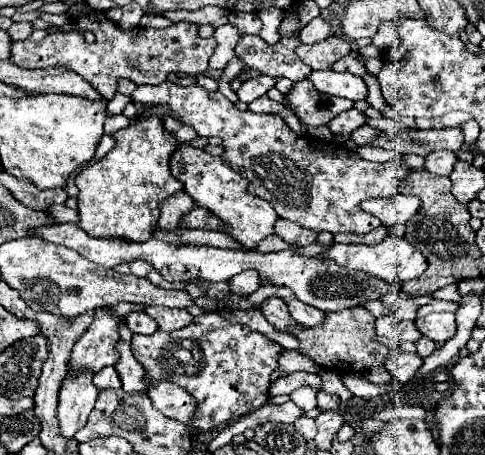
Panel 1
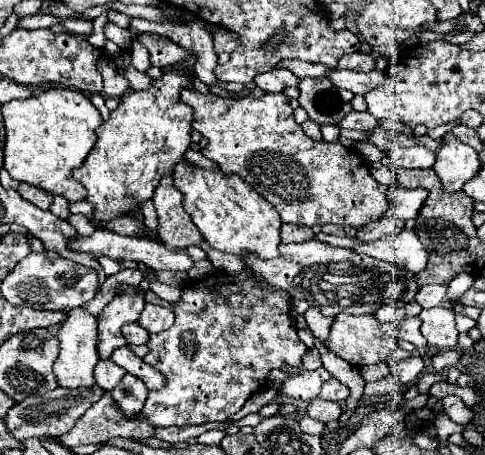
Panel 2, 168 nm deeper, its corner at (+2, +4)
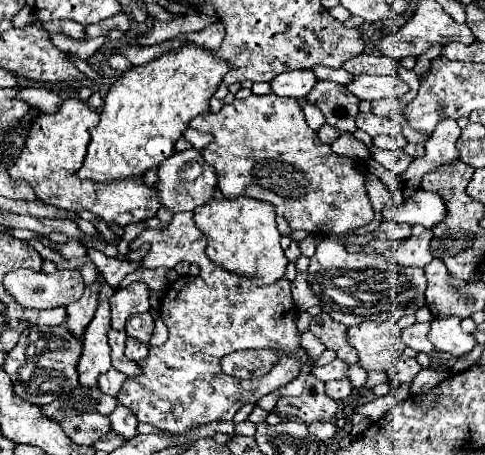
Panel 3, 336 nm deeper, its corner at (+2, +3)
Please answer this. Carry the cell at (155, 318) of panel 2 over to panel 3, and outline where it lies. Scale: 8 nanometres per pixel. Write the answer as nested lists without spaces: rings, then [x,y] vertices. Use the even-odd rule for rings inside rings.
[[[141,313],[141,315],[133,315],[131,321],[127,321],[127,327],[125,327],[127,335],[141,341],[141,343],[147,343],[151,333],[153,333],[153,317],[151,313]]]

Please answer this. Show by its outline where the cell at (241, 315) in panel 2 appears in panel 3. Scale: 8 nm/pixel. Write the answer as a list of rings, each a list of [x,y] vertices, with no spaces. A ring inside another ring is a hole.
[[[175,213],[173,221],[165,229],[147,229],[143,231],[129,247],[139,249],[143,243],[149,243],[151,249],[143,259],[145,267],[174,268],[180,261],[199,265],[201,273],[197,277],[180,276],[167,290],[161,301],[161,319],[169,329],[169,339],[161,347],[149,347],[149,355],[139,363],[141,373],[137,377],[127,377],[121,393],[117,393],[117,401],[131,409],[131,413],[141,423],[149,423],[157,429],[165,429],[171,433],[185,433],[193,425],[207,425],[213,421],[231,421],[233,415],[247,403],[255,405],[263,395],[291,383],[299,375],[299,361],[295,357],[283,355],[279,365],[271,369],[269,375],[259,379],[235,379],[221,371],[221,357],[239,349],[259,349],[259,347],[273,347],[281,351],[299,349],[299,331],[295,327],[295,305],[291,299],[291,283],[287,279],[279,279],[269,287],[257,287],[247,277],[239,277],[225,269],[219,269],[213,261],[205,255],[205,235],[197,229],[193,221],[193,213]]]

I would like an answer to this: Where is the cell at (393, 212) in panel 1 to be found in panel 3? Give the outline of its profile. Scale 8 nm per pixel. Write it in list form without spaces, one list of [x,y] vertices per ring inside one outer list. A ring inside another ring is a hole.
[[[417,189],[413,197],[405,199],[401,207],[389,205],[385,207],[385,219],[409,223],[409,225],[423,225],[425,229],[431,229],[433,225],[439,225],[445,217],[447,209],[445,203],[437,193]]]

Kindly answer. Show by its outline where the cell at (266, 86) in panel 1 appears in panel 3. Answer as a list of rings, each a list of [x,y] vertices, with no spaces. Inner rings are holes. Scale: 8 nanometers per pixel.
[[[305,69],[305,71],[287,71],[287,73],[281,73],[279,77],[275,77],[271,81],[271,89],[279,97],[303,99],[303,97],[309,95],[309,91],[313,89],[315,83],[317,83],[317,77],[313,75],[311,69]]]

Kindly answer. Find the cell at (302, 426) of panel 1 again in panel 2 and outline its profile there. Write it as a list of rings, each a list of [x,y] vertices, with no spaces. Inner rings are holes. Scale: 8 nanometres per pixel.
[[[301,416],[299,418],[299,424],[301,424],[301,430],[303,432],[307,432],[307,434],[321,434],[323,432],[323,428],[325,428],[325,424],[323,422],[317,422],[317,420],[311,420],[309,416]]]

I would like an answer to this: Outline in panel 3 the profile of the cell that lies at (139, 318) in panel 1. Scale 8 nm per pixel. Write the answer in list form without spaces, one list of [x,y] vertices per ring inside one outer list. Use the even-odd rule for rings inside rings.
[[[127,339],[127,343],[125,343],[125,357],[127,359],[131,359],[131,361],[135,361],[135,363],[139,363],[141,359],[145,359],[147,357],[147,351],[149,351],[149,347],[145,345],[145,343],[141,343],[141,341],[135,341],[135,339]]]

